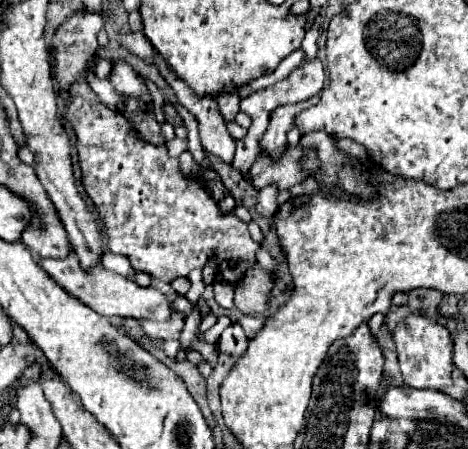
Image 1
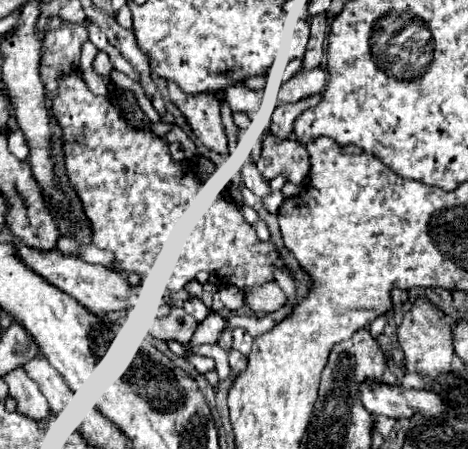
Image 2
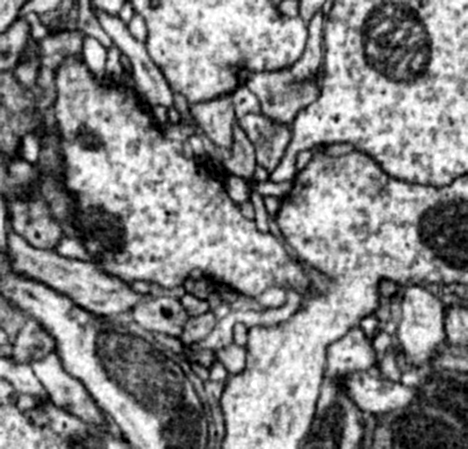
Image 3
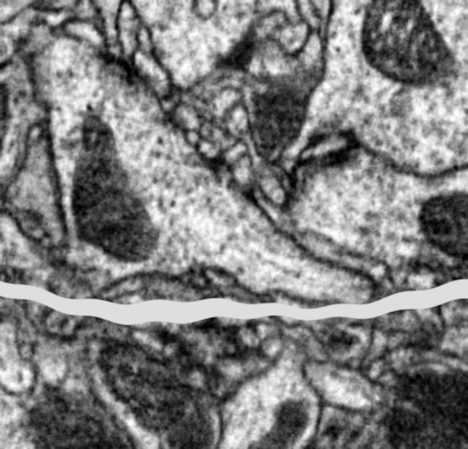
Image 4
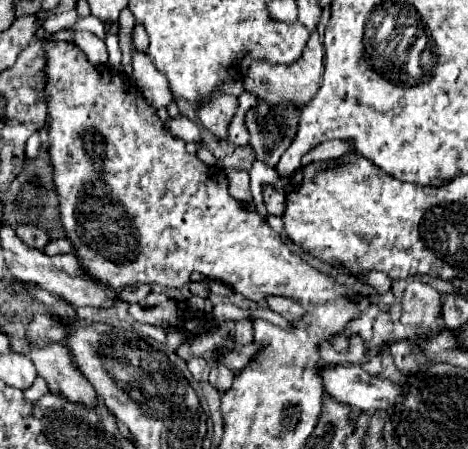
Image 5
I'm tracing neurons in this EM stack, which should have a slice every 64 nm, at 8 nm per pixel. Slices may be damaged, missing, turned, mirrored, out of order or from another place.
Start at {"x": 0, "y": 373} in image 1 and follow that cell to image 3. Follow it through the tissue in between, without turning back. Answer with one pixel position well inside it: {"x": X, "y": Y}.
{"x": 32, "y": 345}

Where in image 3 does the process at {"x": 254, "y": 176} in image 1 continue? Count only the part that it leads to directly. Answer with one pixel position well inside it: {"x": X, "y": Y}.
{"x": 270, "y": 141}

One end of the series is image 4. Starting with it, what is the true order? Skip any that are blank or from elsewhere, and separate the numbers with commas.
4, 5, 3, 2, 1

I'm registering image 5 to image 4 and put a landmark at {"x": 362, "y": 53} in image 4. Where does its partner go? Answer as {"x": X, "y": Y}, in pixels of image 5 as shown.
{"x": 362, "y": 59}

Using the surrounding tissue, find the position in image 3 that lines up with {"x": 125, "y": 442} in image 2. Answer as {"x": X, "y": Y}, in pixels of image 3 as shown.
{"x": 114, "y": 436}

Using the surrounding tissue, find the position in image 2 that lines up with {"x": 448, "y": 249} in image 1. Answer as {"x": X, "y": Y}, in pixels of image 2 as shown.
{"x": 453, "y": 252}

